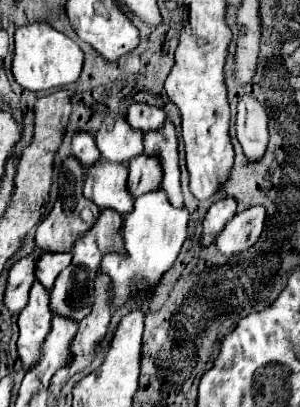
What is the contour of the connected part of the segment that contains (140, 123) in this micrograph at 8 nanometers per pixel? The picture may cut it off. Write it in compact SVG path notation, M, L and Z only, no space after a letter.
M131 104L127 110L127 122L133 130L141 130L143 134L147 134L151 130L161 130L165 114L163 110L147 104Z

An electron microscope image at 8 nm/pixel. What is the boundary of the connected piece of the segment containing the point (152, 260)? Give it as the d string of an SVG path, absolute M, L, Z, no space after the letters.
M155 190L153 194L147 194L135 200L133 212L129 212L129 216L123 218L123 226L121 226L121 234L125 238L125 250L129 258L123 260L123 258L117 258L117 254L107 254L105 262L101 264L101 268L105 270L103 274L111 280L109 304L113 310L119 310L133 302L141 304L155 294L155 288L161 276L173 266L181 250L181 244L187 234L187 222L189 222L187 208L177 210L169 206L169 200L165 198L163 190Z

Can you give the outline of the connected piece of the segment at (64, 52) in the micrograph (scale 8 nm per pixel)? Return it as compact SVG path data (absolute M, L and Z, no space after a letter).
M33 22L15 32L15 50L13 50L13 76L23 90L47 92L53 88L63 88L73 84L83 68L81 48L69 40L65 34L53 30L43 22Z

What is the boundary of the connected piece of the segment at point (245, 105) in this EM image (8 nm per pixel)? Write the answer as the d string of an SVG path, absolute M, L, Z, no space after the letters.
M243 98L237 112L237 140L243 148L245 158L255 164L265 156L269 134L267 134L267 114L265 108L253 98Z

